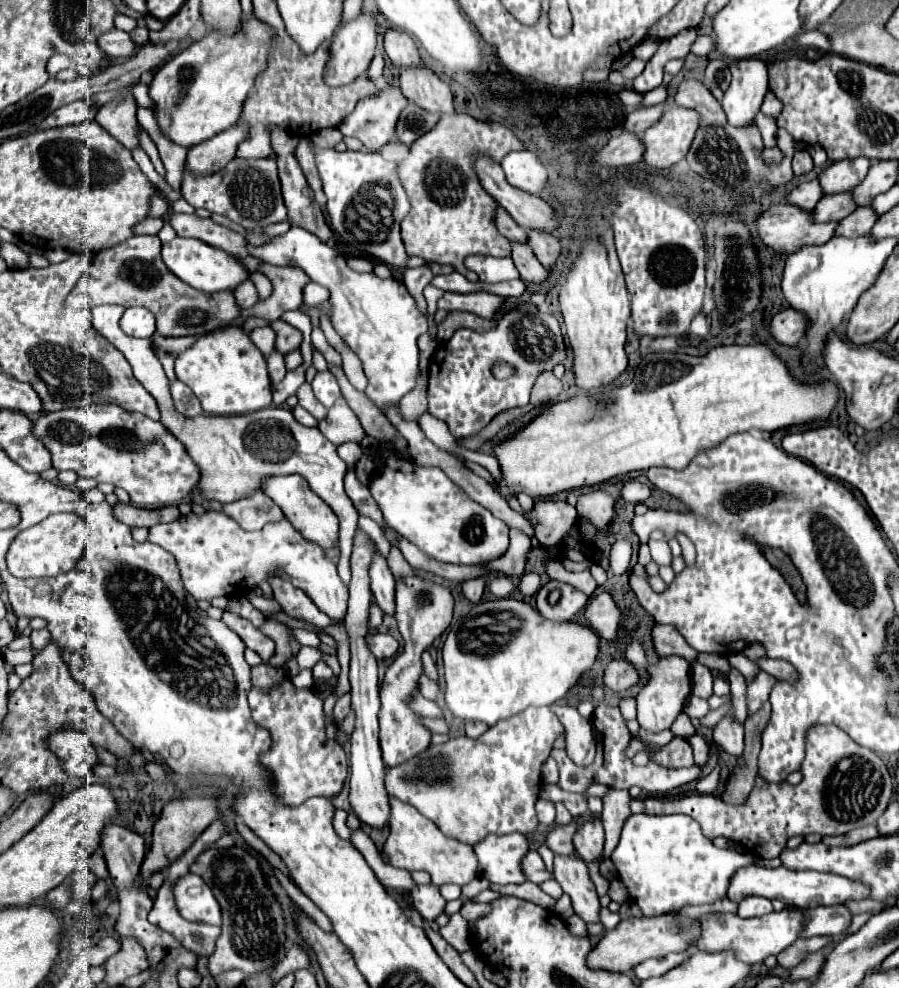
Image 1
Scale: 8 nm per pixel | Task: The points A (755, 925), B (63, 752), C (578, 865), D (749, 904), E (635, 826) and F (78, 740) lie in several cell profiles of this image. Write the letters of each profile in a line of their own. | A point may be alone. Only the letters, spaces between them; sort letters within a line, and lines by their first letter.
A
B F
C
D
E

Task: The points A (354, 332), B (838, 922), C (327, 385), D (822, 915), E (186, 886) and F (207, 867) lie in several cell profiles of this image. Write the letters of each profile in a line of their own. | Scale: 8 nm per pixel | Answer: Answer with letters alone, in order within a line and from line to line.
A
B D
C
E
F

